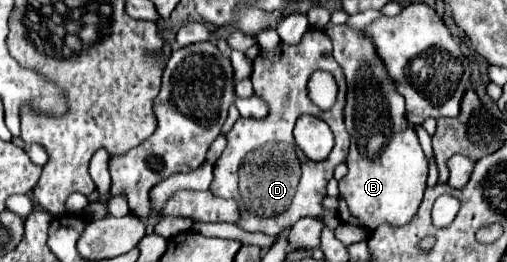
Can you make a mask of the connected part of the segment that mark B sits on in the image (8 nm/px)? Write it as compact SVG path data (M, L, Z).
M327 25L323 29L333 41L333 57L345 71L345 79L349 85L347 91L347 109L345 109L345 125L351 135L351 149L347 155L347 175L339 179L339 219L341 223L365 227L369 231L387 223L393 227L407 225L423 199L423 191L427 187L427 157L417 141L415 131L405 119L405 101L395 93L395 85L383 73L383 63L375 57L375 49L363 33L349 29L347 25Z

